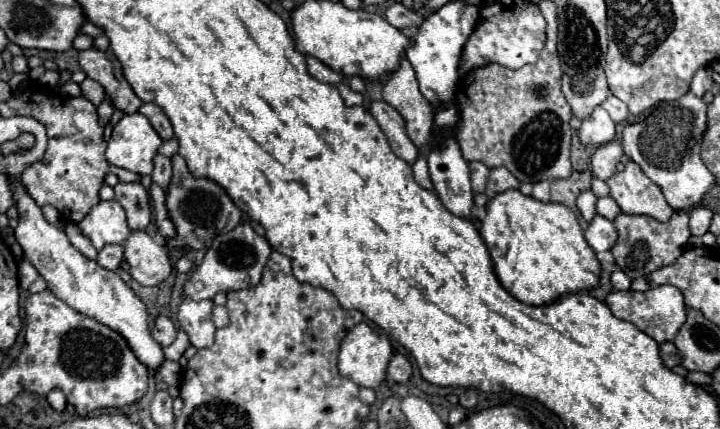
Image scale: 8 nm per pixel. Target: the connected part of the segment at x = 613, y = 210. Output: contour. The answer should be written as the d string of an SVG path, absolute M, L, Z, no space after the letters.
M602 197L602 199L598 199L598 203L596 203L596 211L598 211L602 217L614 221L616 215L620 213L620 207L616 205L616 201L614 201L612 197Z

